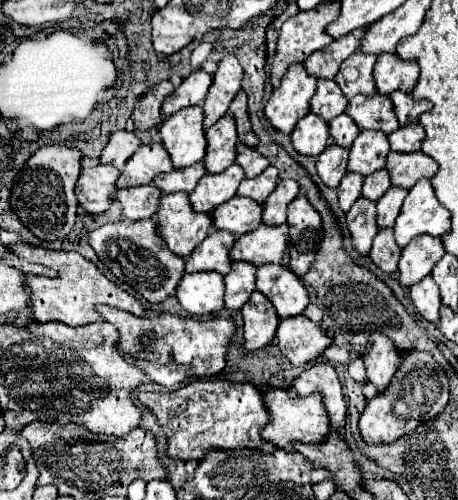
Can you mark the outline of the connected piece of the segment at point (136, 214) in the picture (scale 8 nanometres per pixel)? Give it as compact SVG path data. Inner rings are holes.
M155 185L145 187L131 187L117 193L117 199L123 205L123 217L129 221L151 219L157 213L161 191Z

